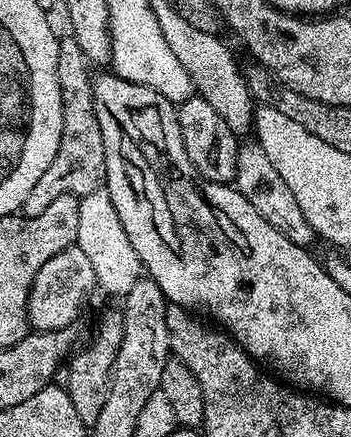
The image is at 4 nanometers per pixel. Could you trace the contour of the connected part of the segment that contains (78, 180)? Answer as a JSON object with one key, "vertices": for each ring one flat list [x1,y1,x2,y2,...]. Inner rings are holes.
{"vertices":[[71,37,60,39,58,53,58,81,62,97,62,137,58,141,58,153,54,153,54,161,50,161,50,169,38,177,34,189,26,196,22,208,28,217,38,217,58,197,86,193,94,193,104,183,106,173,106,145,102,141,102,129,98,125,98,113,94,109,94,93,92,92,93,76,88,75,90,64,82,53,78,41]]}

